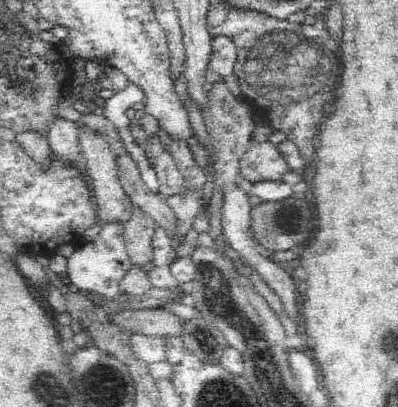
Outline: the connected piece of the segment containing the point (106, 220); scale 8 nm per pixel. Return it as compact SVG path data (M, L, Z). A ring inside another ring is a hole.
M80 121L77 125L77 136L79 144L81 145L81 154L84 155L84 161L86 161L86 172L89 174L91 186L95 193L95 201L99 207L99 224L101 225L121 225L124 229L127 228L128 221L139 210L134 205L134 202L130 200L130 196L122 182L120 182L120 176L117 172L116 155L112 152L112 147L108 141L108 137L105 133L90 127L88 123Z

